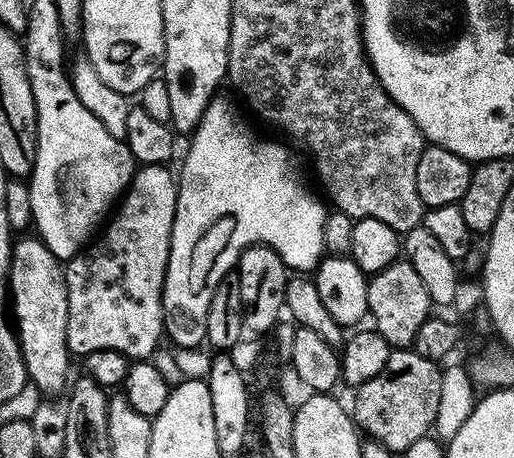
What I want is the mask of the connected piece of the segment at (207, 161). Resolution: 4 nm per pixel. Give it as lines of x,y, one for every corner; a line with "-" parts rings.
223,94
216,95
209,102
189,140
191,145
183,160
183,169
177,172
177,214
173,218
171,249
163,287
163,330
166,339
171,339
178,349
198,349
206,341
209,302
219,283
232,275
245,249
254,244
267,244
277,250
288,269
299,274
307,274
318,268
325,256
323,239
328,213
328,209
323,208
324,201
319,201
302,184
303,176
290,150
275,140
262,140
254,136
250,126
239,120
238,110

